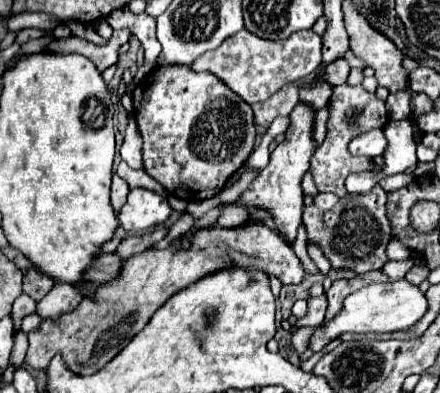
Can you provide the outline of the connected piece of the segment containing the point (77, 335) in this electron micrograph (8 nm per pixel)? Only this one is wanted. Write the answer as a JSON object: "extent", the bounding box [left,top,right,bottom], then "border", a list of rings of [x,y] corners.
{"extent":[25,222,305,376],"border":[[[249,222],[249,224],[245,224],[241,228],[233,228],[233,230],[225,230],[225,228],[193,230],[191,240],[193,240],[193,246],[189,250],[173,252],[171,248],[165,248],[165,250],[153,250],[153,248],[149,248],[149,250],[145,250],[145,252],[141,252],[141,254],[125,260],[121,276],[115,282],[99,286],[95,298],[83,298],[81,304],[73,312],[63,314],[57,322],[53,322],[53,320],[41,320],[39,330],[29,332],[29,350],[27,350],[25,362],[31,368],[35,368],[35,370],[47,372],[47,366],[49,366],[51,358],[55,354],[59,354],[71,372],[83,374],[83,376],[95,374],[107,362],[111,362],[131,342],[131,338],[137,332],[141,332],[145,328],[145,324],[151,320],[151,316],[175,292],[179,292],[181,288],[197,282],[199,278],[203,278],[203,276],[207,276],[207,274],[211,274],[215,270],[227,268],[227,266],[243,266],[243,268],[251,266],[251,268],[259,268],[259,270],[263,270],[269,276],[277,276],[283,284],[301,284],[301,280],[305,276],[305,270],[303,270],[299,258],[295,256],[293,248],[287,246],[283,242],[283,238],[279,238],[279,234],[275,234],[267,226],[261,226],[259,222]]]}

